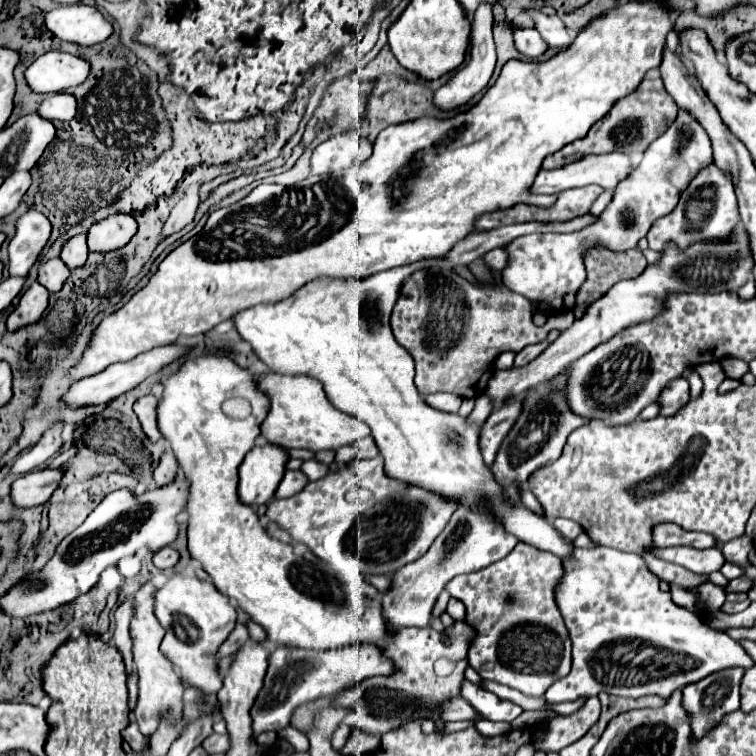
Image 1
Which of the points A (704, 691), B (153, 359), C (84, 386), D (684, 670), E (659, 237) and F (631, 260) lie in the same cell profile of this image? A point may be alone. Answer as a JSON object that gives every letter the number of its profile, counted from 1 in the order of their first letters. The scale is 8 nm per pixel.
{"A":1,"B":2,"C":2,"D":3,"E":4,"F":5}

